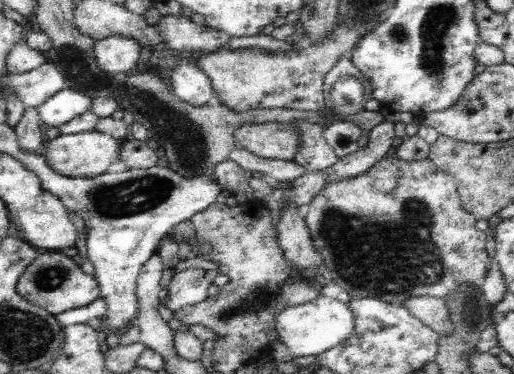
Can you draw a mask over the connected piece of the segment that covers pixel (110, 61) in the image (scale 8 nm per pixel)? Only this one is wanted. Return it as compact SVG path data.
M108 35L97 39L94 54L98 67L104 73L126 74L135 71L141 48L136 37Z

